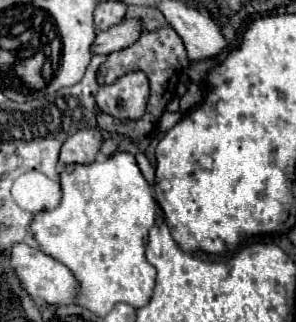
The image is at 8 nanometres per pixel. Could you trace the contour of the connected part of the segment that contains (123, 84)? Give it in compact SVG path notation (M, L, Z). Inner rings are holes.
M142 71L120 77L112 85L102 85L96 103L102 111L120 119L140 119L148 99L148 79Z

